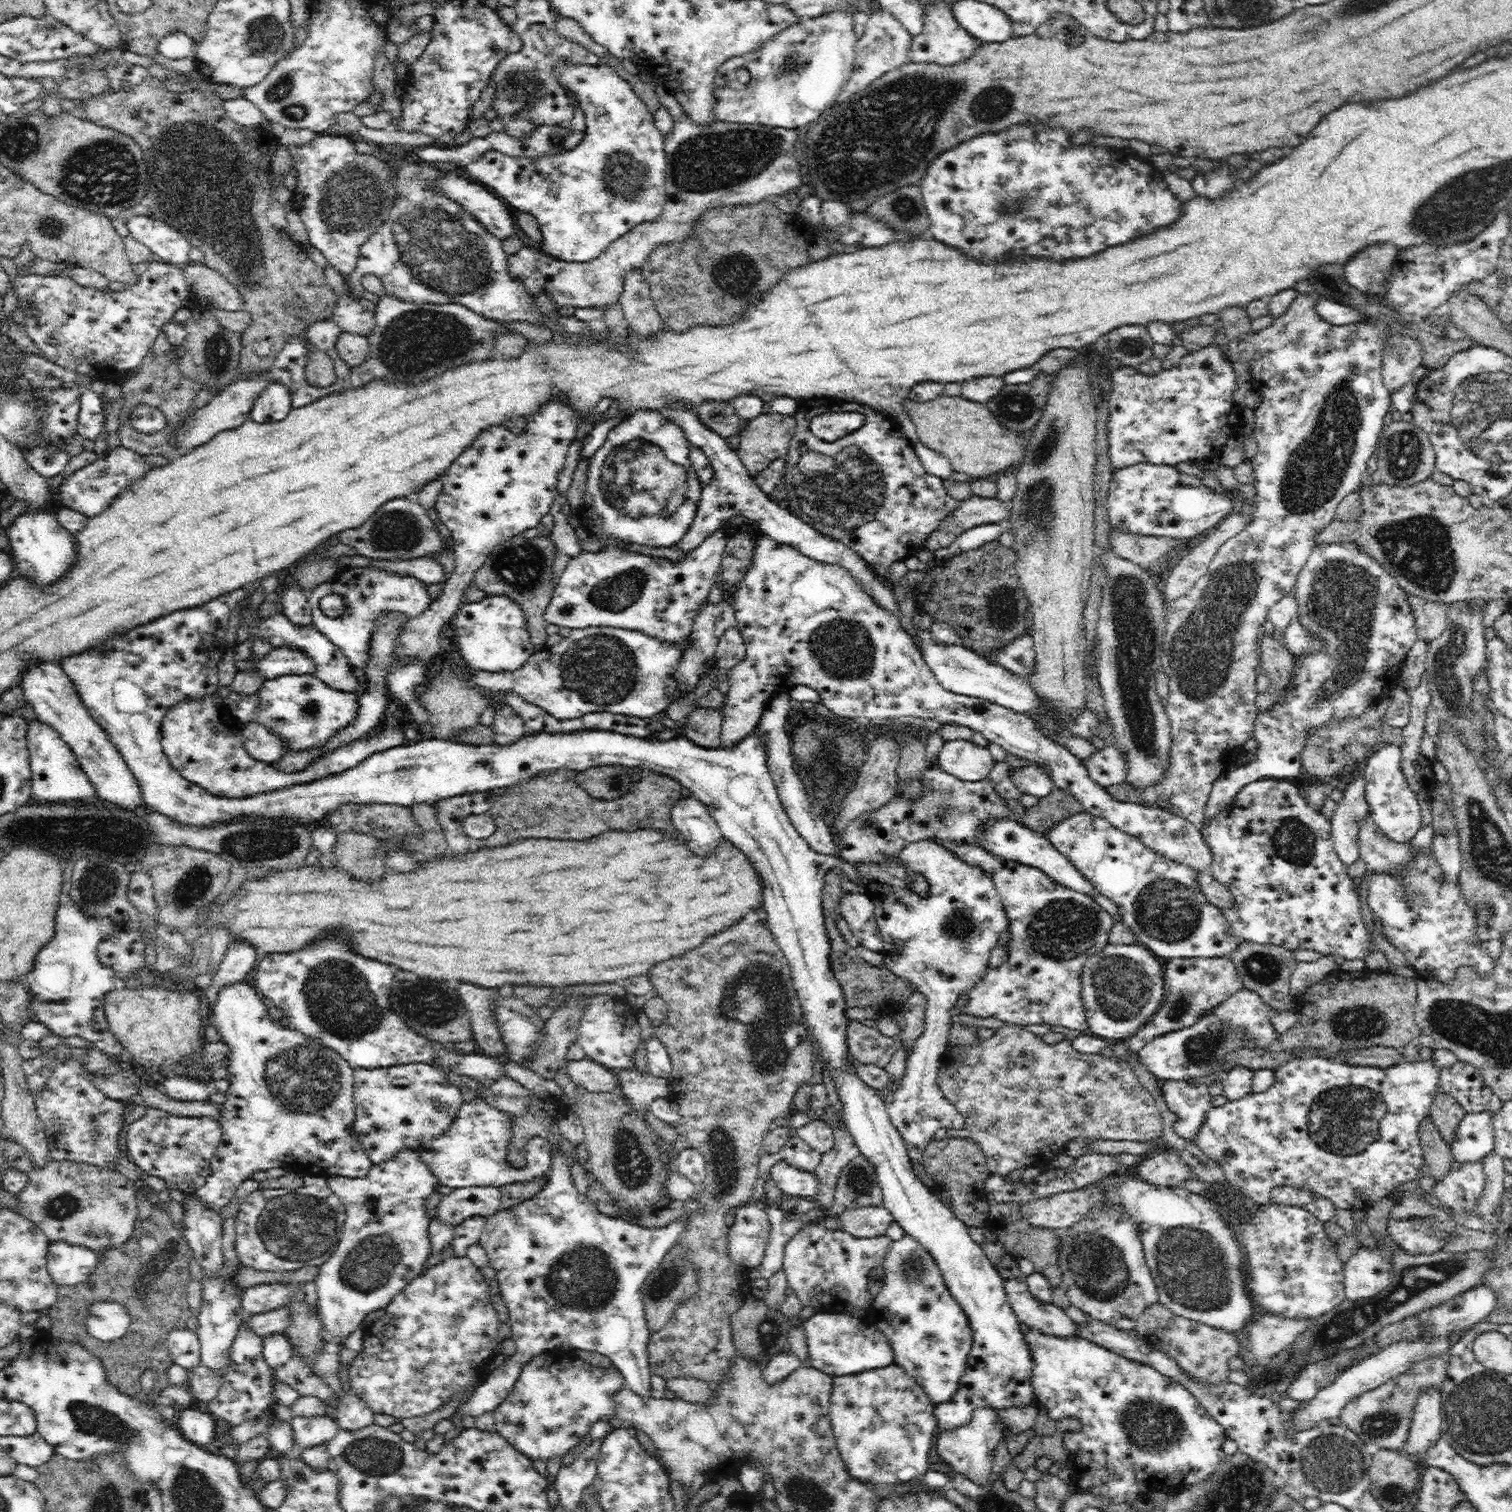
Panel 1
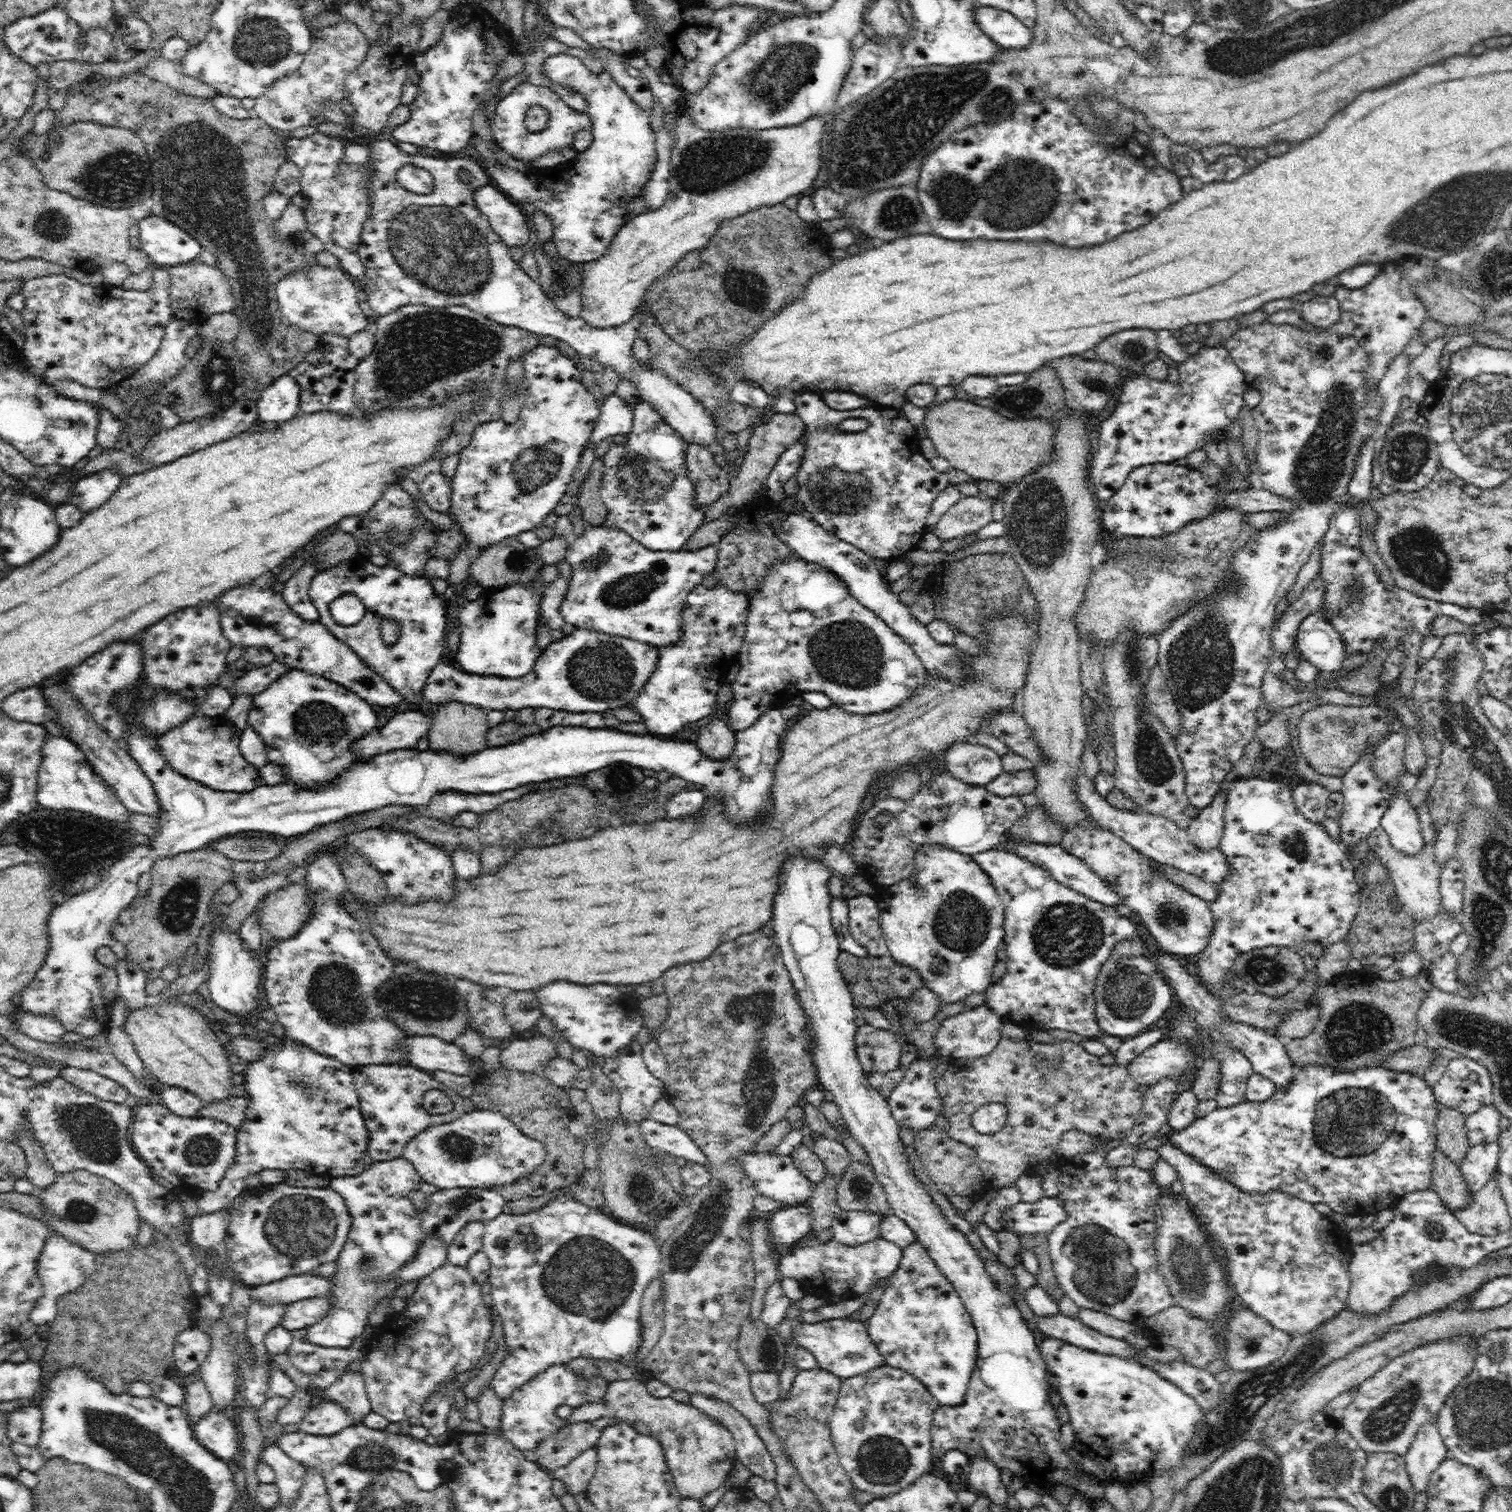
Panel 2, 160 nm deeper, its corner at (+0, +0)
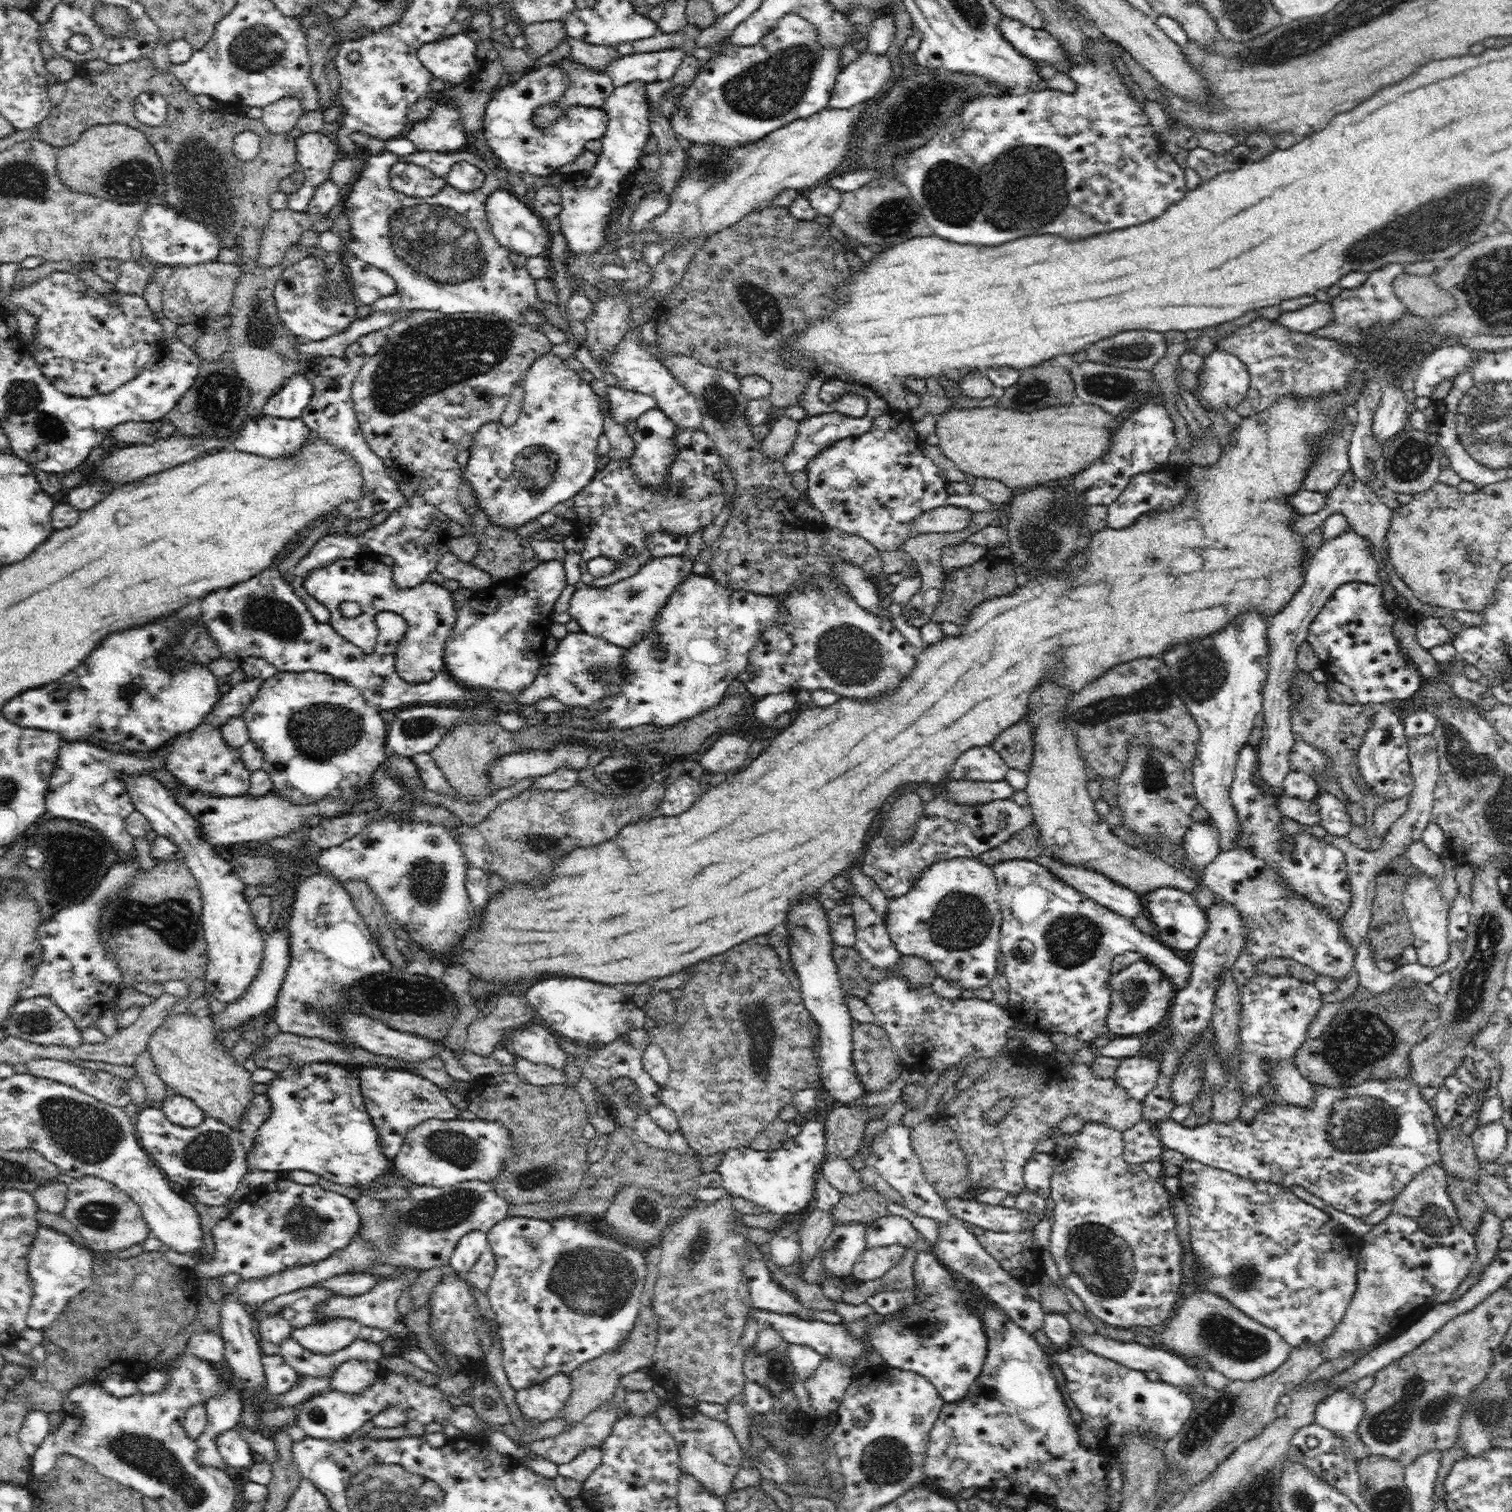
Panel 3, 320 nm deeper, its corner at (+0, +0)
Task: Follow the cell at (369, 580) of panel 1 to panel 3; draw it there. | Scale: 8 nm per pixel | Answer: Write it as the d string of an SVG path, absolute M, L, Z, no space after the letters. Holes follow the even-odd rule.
M358 552L350 558L338 558L332 564L324 568L313 568L304 581L304 589L318 603L324 607L331 615L329 623L335 628L336 632L348 640L351 644L360 648L366 655L373 654L377 642L381 639L380 616L382 612L389 611L402 616L407 623L407 631L404 638L400 640L395 653L396 673L402 680L410 684L425 683L432 680L437 672L445 666L445 650L448 635L454 628L457 620L457 609L453 604L453 592L446 590L432 580L424 581L423 584L410 589L398 589L398 582L394 581L392 567L382 563L377 556ZM342 602L356 602L362 607L362 614L356 618L345 618L340 611Z

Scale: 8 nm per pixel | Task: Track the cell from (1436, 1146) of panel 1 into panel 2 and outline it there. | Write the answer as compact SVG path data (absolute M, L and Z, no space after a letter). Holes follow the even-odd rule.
M1437 1148L1432 1160L1431 1181L1431 1188L1450 1210L1464 1209L1474 1199L1459 1165Z

